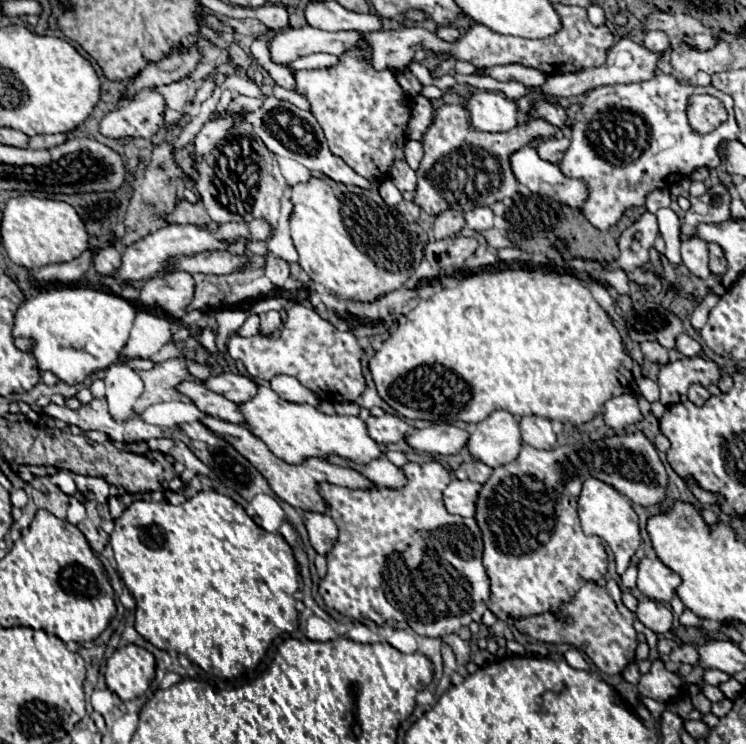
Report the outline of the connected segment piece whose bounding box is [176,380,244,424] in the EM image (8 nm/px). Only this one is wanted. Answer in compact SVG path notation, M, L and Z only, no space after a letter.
M184 380L184 384L180 384L180 388L176 388L180 394L188 396L192 400L194 406L198 406L198 410L202 410L204 414L222 418L226 422L232 424L244 424L244 418L238 410L236 402L230 402L228 398L208 390L206 386L194 382L194 380Z

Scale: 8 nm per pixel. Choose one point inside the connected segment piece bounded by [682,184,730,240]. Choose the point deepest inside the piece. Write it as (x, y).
(704, 208)

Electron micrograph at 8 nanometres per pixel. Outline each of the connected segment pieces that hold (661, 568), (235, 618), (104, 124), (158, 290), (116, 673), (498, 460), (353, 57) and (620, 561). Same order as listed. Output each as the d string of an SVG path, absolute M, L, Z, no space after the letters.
M644 556L638 562L638 590L650 600L670 602L676 586L680 584L680 576L664 566L658 558Z
M214 490L208 492L198 492L194 498L172 506L170 502L162 500L162 502L146 502L146 500L134 500L118 520L114 520L114 532L110 534L110 546L114 550L114 558L116 558L116 568L118 574L122 578L122 582L126 584L126 588L130 590L132 598L136 600L136 632L140 636L144 636L150 644L154 644L160 650L174 650L178 654L184 654L190 662L198 664L204 672L214 674L218 678L240 678L242 674L254 670L258 666L258 662L264 658L268 646L272 644L272 640L284 632L294 632L296 630L296 620L298 620L298 612L296 612L296 600L294 600L294 592L298 590L298 566L292 554L292 548L286 544L286 540L280 534L270 534L264 532L262 528L258 528L254 524L254 520L244 512L244 508L240 504L236 504L232 498L218 494Z
M150 90L144 96L136 96L128 100L126 106L106 114L100 120L100 132L110 138L150 138L164 122L166 104L162 102L164 100L156 90Z
M188 272L160 274L144 282L138 302L148 308L158 308L172 318L182 318L194 296L194 280Z
M128 644L124 648L118 648L106 662L106 686L122 698L122 702L134 700L142 696L150 680L154 678L156 660L154 656L136 646Z
M496 410L486 420L476 424L476 430L468 436L466 450L476 460L498 468L516 460L520 446L522 440L518 420L506 410Z
M348 50L340 56L340 62L324 70L298 70L296 72L296 92L308 98L312 104L312 114L320 122L332 154L340 156L350 168L366 178L384 178L394 160L404 160L404 142L406 142L406 124L410 118L410 106L402 88L396 82L392 70L374 70L370 64L364 64L360 58L366 56L362 50Z
M588 478L588 480L584 480L582 492L578 496L578 516L580 516L584 534L596 534L608 542L608 546L612 548L612 552L616 556L616 572L618 572L618 576L622 576L626 572L626 568L630 566L632 554L640 546L638 516L632 510L630 502L624 500L624 496L620 492L616 492L616 488L612 488L610 484L596 480L596 478Z

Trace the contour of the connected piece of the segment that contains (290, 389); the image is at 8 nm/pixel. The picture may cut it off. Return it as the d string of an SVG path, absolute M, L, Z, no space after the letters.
M274 376L270 380L270 388L286 402L296 402L296 404L312 404L318 406L318 396L304 388L296 378L292 376Z

